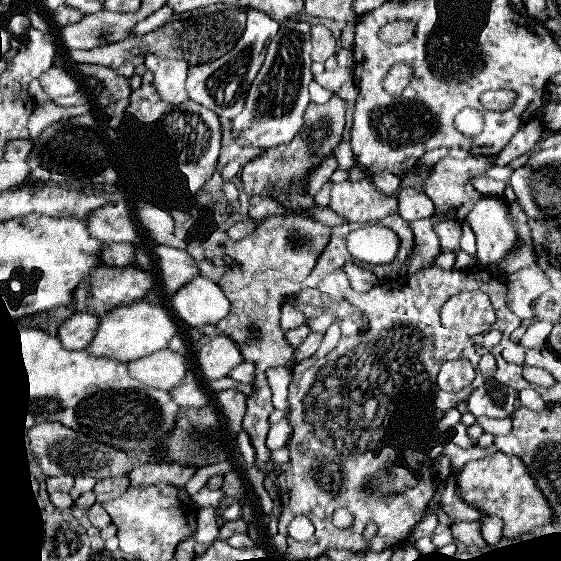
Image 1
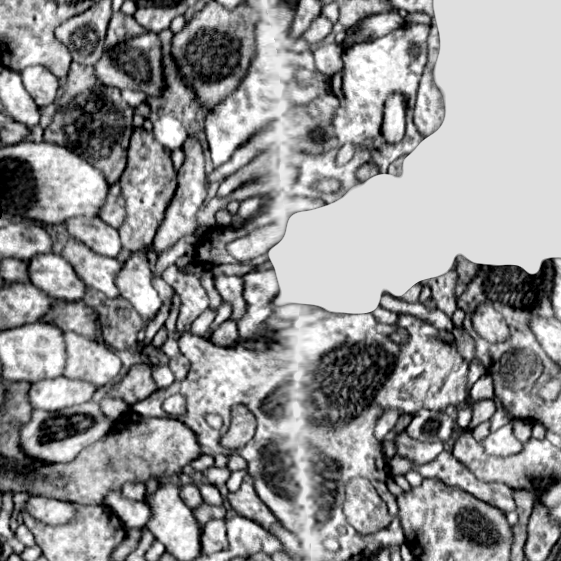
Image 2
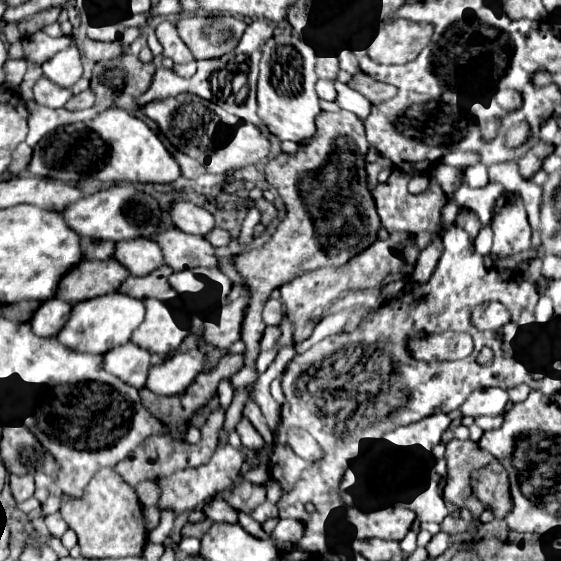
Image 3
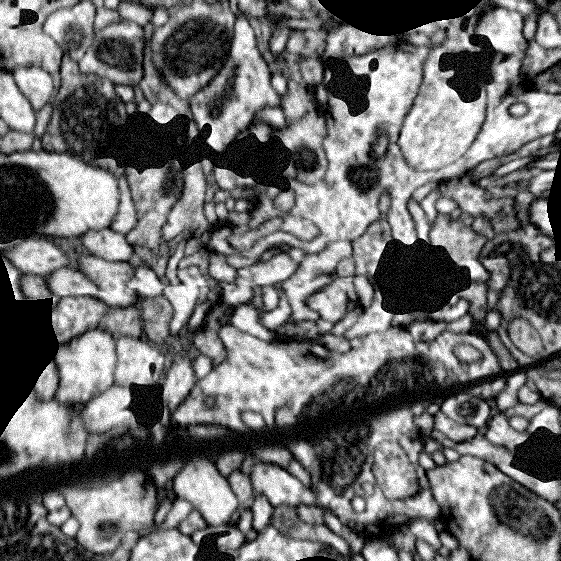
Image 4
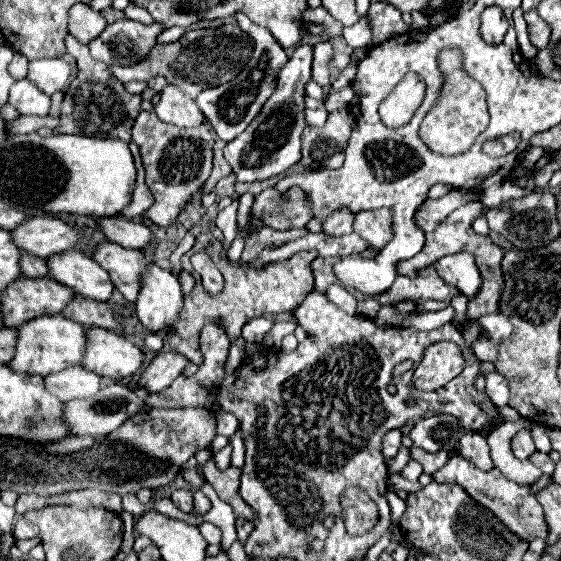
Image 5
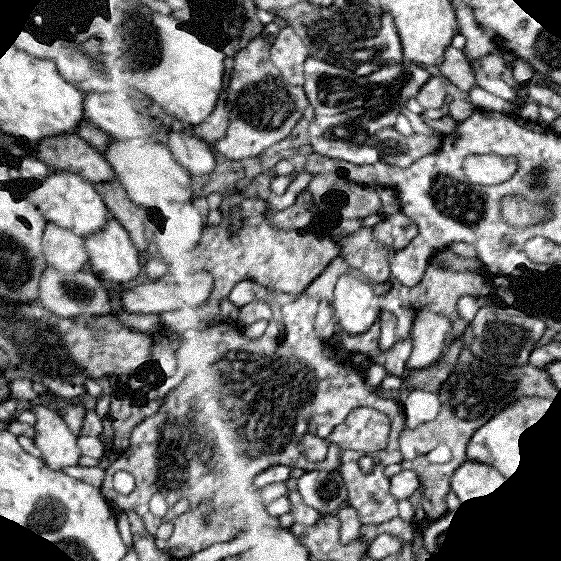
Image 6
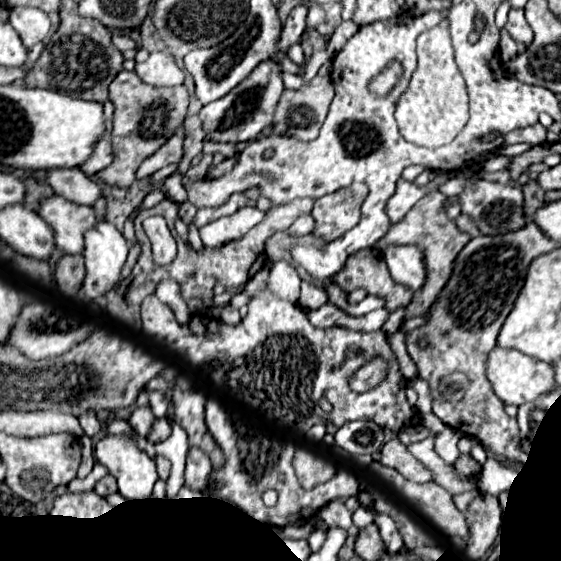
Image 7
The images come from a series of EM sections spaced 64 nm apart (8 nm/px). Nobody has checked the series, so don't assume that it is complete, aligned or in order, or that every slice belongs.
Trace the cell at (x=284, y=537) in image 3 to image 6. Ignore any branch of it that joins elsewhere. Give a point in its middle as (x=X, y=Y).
(x=96, y=477)

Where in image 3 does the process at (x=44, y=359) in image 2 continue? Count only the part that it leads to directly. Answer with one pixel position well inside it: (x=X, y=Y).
(x=110, y=321)

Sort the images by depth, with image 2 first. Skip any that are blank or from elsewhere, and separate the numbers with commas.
2, 4, 7, 5, 6, 1, 3

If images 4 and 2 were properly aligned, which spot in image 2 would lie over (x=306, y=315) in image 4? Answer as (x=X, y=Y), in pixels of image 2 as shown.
(x=258, y=317)

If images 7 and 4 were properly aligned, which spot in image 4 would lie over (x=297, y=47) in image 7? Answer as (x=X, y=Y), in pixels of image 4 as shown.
(x=282, y=80)

